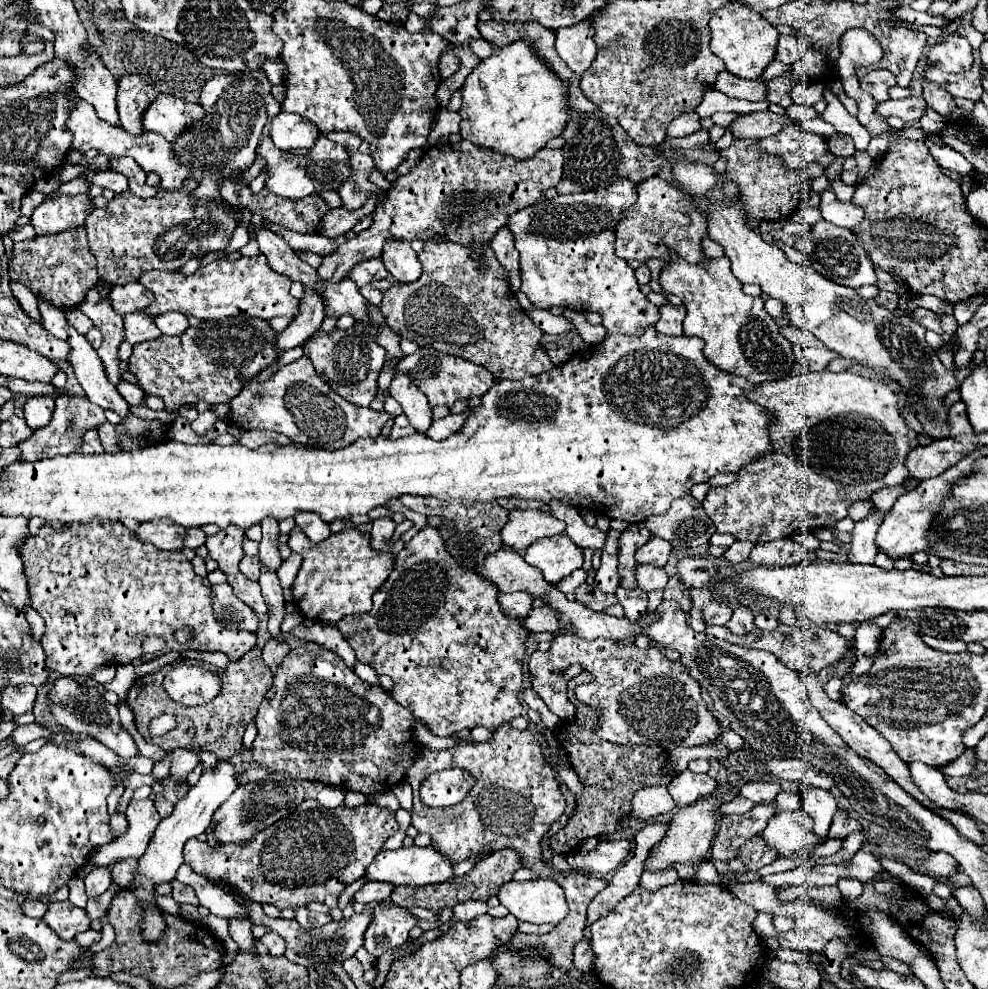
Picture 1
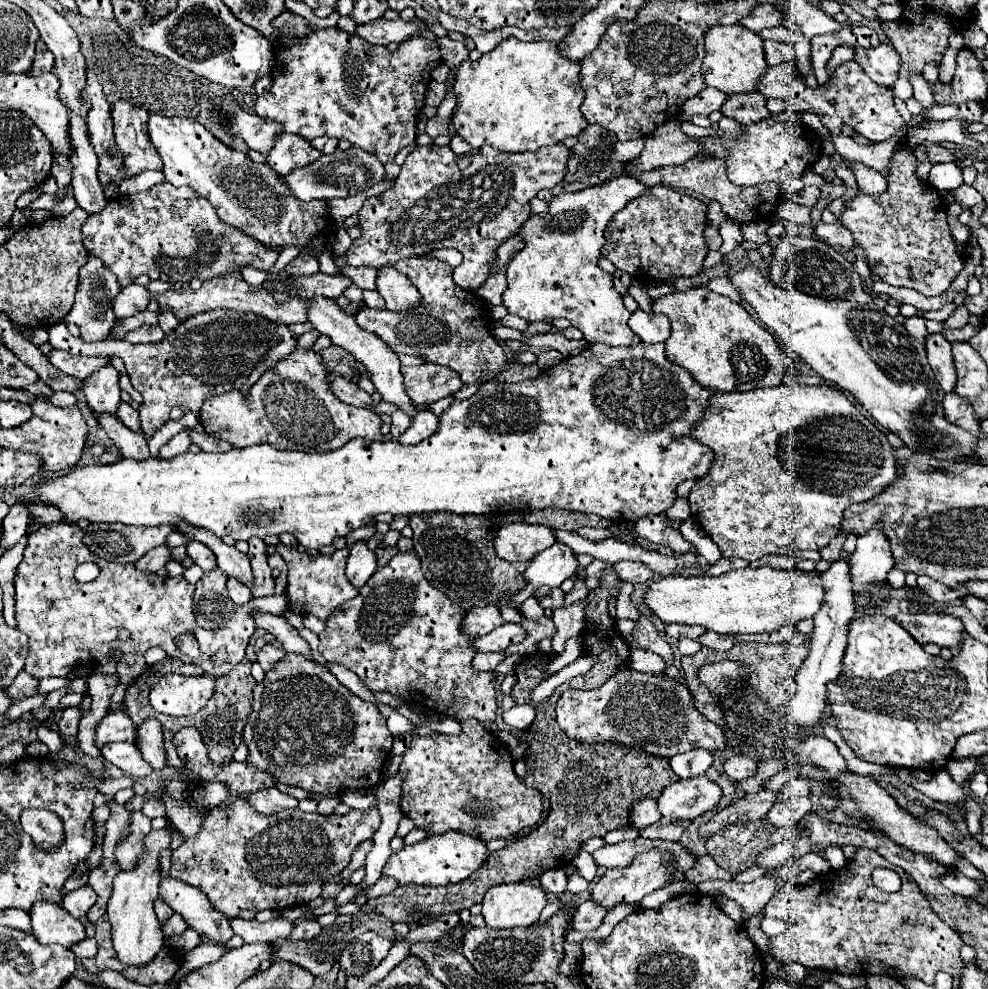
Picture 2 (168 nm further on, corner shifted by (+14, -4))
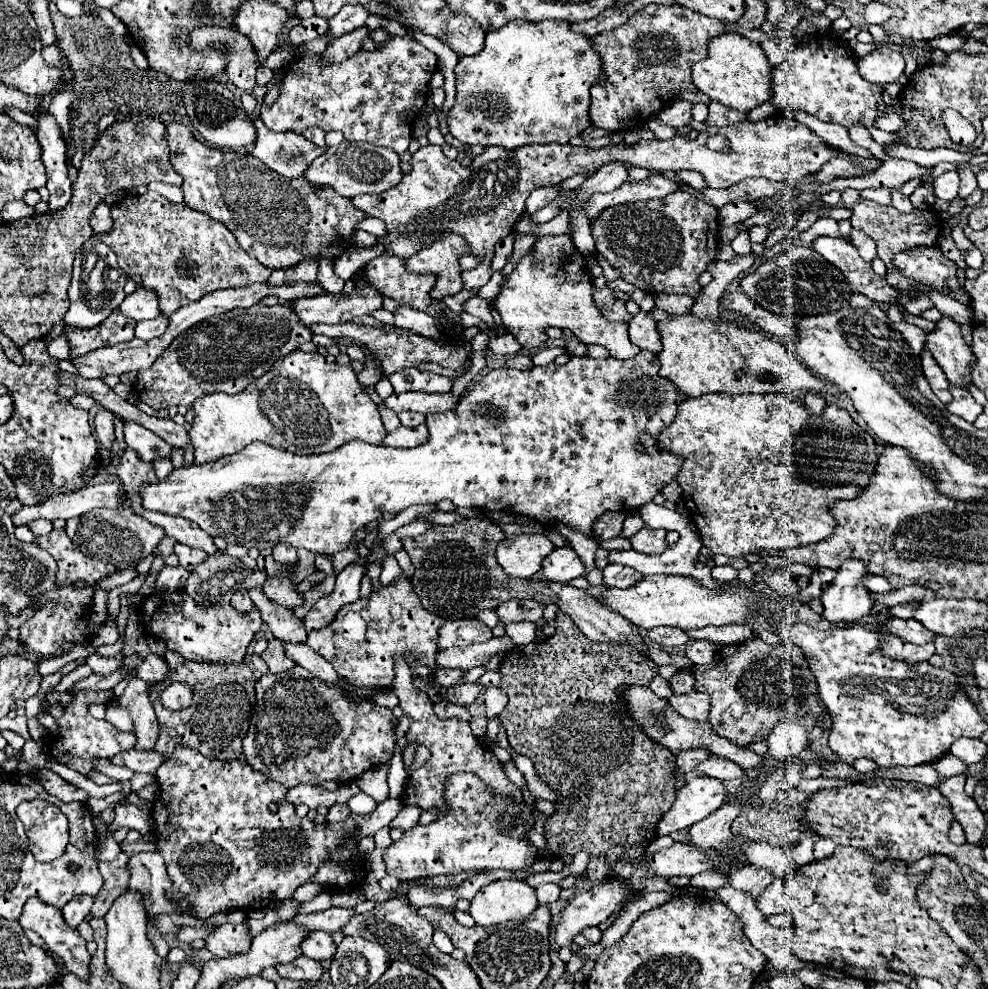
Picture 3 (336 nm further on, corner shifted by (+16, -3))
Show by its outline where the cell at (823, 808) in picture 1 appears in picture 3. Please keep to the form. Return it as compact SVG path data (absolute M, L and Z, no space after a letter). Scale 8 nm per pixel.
M748 863L742 869L730 873L730 883L734 889L742 889L742 891L748 891L750 895L758 897L772 883L772 873L764 867L756 867L756 865Z

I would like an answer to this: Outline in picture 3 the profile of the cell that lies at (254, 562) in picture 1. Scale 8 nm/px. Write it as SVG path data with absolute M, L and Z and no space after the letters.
M246 589L234 591L230 605L232 605L236 611L252 611L252 609L254 609L254 603L252 603L252 599L248 597L248 591L246 591Z

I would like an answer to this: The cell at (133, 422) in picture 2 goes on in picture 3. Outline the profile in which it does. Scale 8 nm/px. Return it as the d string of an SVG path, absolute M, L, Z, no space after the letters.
M124 421L124 437L126 437L126 445L130 449L138 451L138 455L144 461L154 461L156 457L166 457L172 451L172 447L164 439L160 439L158 435L152 435L152 431L148 431L136 423Z

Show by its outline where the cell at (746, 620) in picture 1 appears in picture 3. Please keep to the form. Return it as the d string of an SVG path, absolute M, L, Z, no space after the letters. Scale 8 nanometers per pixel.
M692 639L686 645L686 657L694 663L694 665L702 665L702 663L710 663L716 651L716 643L706 641L706 639Z

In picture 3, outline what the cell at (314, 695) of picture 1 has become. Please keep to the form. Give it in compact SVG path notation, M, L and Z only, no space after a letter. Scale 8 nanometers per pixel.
M300 665L284 673L266 673L256 683L256 707L250 729L244 737L244 757L250 767L282 783L286 789L296 785L322 785L324 781L344 785L390 759L394 749L394 725L390 717L392 711L388 707L348 697L340 691L340 687L320 683L316 675Z

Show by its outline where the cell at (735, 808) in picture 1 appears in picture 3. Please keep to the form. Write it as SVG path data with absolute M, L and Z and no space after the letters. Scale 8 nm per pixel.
M588 927L588 929L584 929L580 935L576 935L574 941L576 941L578 947L584 947L584 945L598 943L600 937L602 937L602 931L600 931L600 929L596 929L596 927Z

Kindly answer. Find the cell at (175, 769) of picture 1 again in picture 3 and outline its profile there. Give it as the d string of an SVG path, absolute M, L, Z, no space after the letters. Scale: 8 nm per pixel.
M132 677L128 687L116 701L130 713L134 721L134 735L136 735L134 749L152 751L160 737L160 729L152 703L148 699L148 683L142 681L140 677Z

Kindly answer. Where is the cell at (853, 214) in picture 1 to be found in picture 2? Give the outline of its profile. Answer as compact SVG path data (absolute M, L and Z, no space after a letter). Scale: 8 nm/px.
M818 222L816 226L816 236L820 242L832 246L836 252L848 252L852 250L852 234L840 224L824 224L824 222Z

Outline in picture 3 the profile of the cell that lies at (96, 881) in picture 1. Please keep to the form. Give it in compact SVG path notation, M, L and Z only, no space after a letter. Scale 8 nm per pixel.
M78 895L76 899L68 901L62 909L66 923L70 927L78 927L88 917L92 903L94 903L94 897L90 897L90 895Z

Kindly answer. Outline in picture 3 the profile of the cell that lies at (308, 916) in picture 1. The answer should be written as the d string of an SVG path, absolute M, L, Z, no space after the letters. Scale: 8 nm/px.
M310 931L310 935L306 935L304 943L300 943L300 945L302 945L302 953L316 961L332 959L332 955L336 953L336 947L334 947L330 935L324 931Z

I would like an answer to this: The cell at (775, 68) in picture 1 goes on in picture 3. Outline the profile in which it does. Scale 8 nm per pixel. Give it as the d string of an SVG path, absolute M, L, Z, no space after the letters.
M834 35L808 37L798 43L790 59L772 69L770 87L770 103L774 107L804 111L822 121L844 125L846 129L862 123L862 113L878 109L882 103L882 87L876 87L860 77L856 59L850 55L850 47Z

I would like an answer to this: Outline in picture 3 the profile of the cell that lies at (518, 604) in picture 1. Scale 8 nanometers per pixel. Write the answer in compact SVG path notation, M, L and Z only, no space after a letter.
M456 619L446 621L440 627L440 649L454 645L474 645L492 639L492 629L480 619Z

